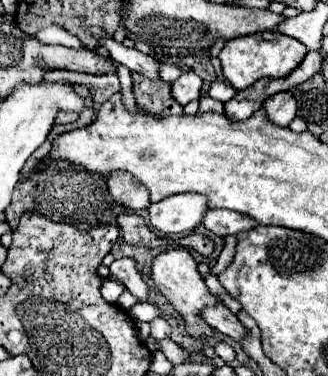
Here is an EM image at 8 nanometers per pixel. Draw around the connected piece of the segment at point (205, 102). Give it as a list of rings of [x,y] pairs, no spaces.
[[[200,95],[198,101],[200,101],[200,111],[198,113],[206,113],[206,111],[218,111],[218,113],[222,113],[224,111],[224,103],[212,99],[210,95]]]

